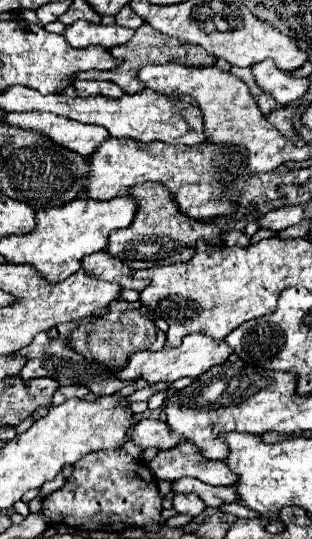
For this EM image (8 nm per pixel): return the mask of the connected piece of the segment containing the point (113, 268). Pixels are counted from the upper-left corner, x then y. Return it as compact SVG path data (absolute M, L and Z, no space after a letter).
M97 252L87 256L87 260L83 260L81 270L97 280L123 284L123 290L143 290L147 286L147 280L131 278L131 268L121 260L109 256L107 252Z

